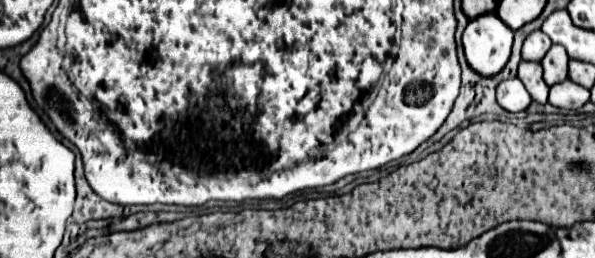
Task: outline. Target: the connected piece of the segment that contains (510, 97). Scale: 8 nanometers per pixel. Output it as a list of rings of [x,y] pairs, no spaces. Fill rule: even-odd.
[[[514,77],[514,79],[506,79],[502,81],[502,85],[498,85],[498,103],[502,109],[510,111],[510,113],[518,113],[528,109],[530,105],[530,95],[524,89],[524,85]]]

